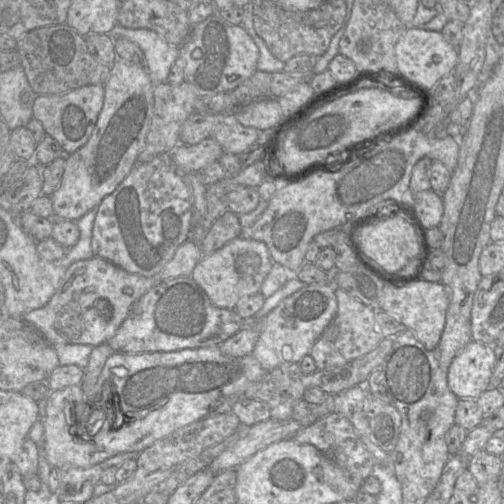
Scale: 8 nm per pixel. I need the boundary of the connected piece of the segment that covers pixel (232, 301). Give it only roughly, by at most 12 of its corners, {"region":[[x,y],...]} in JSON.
{"region":[[241,235],[202,256],[191,277],[215,306],[260,292],[272,265]]}

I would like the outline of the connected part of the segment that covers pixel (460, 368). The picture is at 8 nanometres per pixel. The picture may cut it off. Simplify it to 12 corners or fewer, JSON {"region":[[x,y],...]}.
{"region":[[471,340],[448,369],[458,399],[490,387],[493,345]]}

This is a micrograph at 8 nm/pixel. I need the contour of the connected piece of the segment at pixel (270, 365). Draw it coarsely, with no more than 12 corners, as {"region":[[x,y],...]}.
{"region":[[332,283],[305,285],[263,319],[252,355],[300,363],[337,313]]}

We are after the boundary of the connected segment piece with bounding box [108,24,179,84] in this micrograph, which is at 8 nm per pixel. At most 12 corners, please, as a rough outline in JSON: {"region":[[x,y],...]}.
{"region":[[116,24],[108,35],[136,43],[153,84],[167,83],[179,47],[149,29]]}

